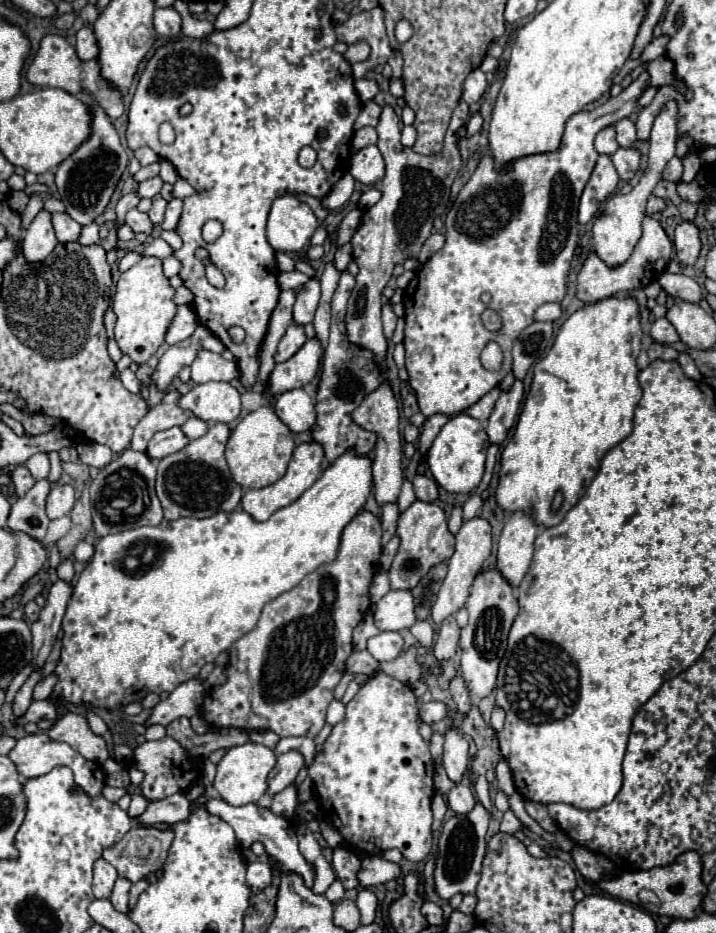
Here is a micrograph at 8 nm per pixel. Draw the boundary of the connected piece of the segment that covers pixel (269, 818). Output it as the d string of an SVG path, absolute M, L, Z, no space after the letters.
M210 799L210 803L206 803L206 811L212 813L212 815L218 815L222 817L230 827L234 827L234 833L236 833L236 839L242 843L242 847L250 847L252 843L260 841L264 847L266 847L266 853L270 855L272 861L276 861L278 869L284 871L284 873L294 873L294 875L300 875L304 879L304 885L308 889L312 889L314 885L314 865L310 865L304 855L298 851L298 841L296 841L296 835L294 835L294 825L284 819L284 817L278 817L274 813L270 813L268 809L264 807L258 807L254 803L248 803L248 805L240 805L240 807L234 807L234 805L228 805L226 801L222 799Z

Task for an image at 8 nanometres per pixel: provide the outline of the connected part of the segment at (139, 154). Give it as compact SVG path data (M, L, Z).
M142 147L142 149L138 149L134 155L136 155L136 159L140 161L142 167L152 165L152 163L156 163L156 161L160 159L158 155L154 155L154 151L150 151L150 147Z

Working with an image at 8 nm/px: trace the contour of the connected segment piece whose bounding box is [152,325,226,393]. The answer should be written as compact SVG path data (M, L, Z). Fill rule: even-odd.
M198 325L198 329L194 331L192 337L172 345L160 357L156 369L152 371L152 383L156 385L156 389L166 393L170 389L170 383L174 381L174 377L180 373L180 369L186 365L192 365L200 347L214 351L214 353L222 353L226 349L226 347L222 347L220 339L214 339L214 335L210 335L210 331L206 331L206 327Z

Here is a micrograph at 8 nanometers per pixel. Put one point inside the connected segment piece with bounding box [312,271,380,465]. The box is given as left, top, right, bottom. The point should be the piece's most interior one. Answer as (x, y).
(349, 372)

